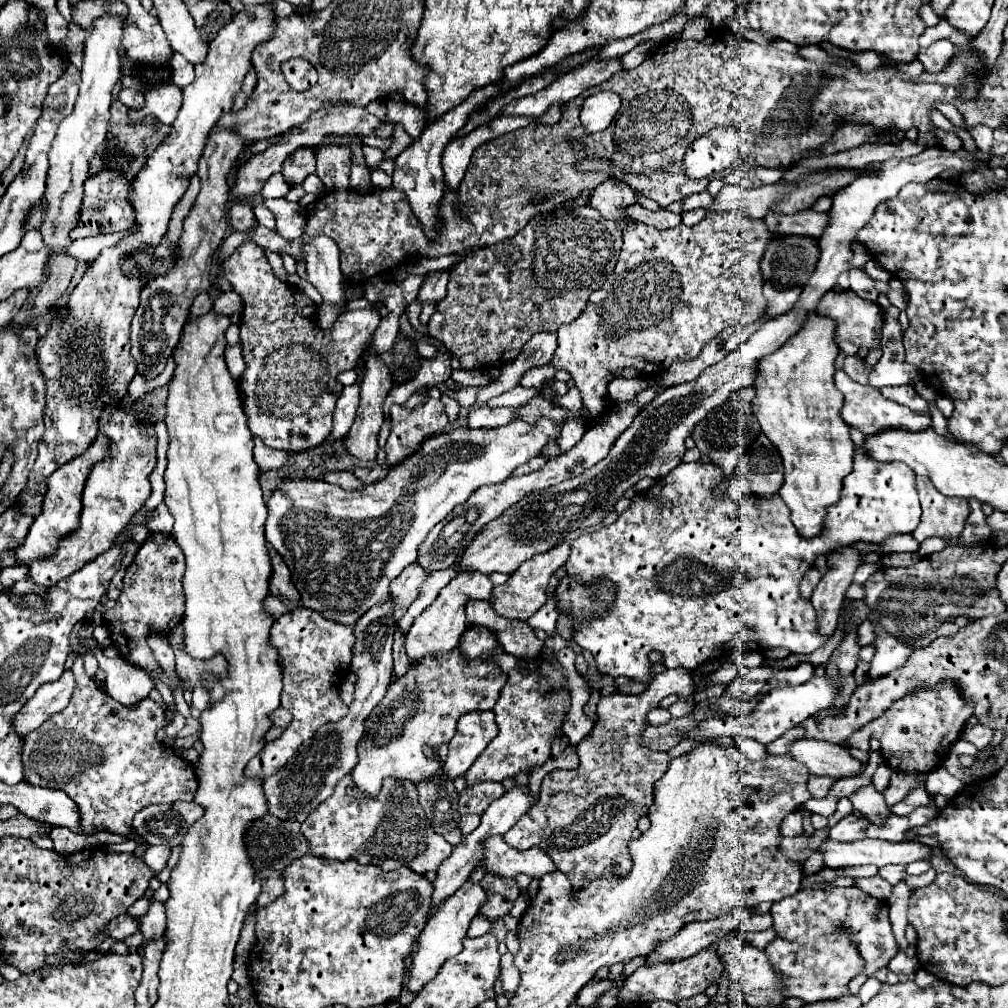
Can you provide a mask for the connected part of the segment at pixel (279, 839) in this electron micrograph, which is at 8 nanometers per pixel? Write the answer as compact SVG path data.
M265 813L265 817L259 817L257 821L249 823L249 829L245 831L245 849L249 853L249 859L255 871L261 871L261 869L283 871L295 859L309 853L309 841L305 841L301 833L301 825L297 821L281 821L279 817Z

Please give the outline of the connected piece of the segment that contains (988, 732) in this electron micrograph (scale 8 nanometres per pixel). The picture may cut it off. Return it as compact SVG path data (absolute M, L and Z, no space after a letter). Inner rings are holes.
M975 725L975 727L969 727L963 731L965 739L969 743L973 743L979 751L983 751L991 741L993 741L993 729L985 727L985 725Z

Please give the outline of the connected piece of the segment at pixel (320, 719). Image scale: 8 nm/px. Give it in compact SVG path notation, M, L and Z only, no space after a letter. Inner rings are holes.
M299 607L287 615L281 615L273 623L269 645L277 649L279 665L283 667L281 707L291 711L293 719L275 741L265 743L261 753L247 763L245 777L261 781L265 781L265 777L271 777L271 773L277 773L277 769L281 769L289 757L293 757L297 747L309 741L321 725L339 721L349 711L349 707L339 699L337 685L351 671L355 635L351 627L329 621L313 609Z

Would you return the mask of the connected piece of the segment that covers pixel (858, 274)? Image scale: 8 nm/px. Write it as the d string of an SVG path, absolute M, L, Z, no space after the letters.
M853 269L851 271L851 291L855 291L861 299L877 301L877 289L873 287L869 275L863 269Z

